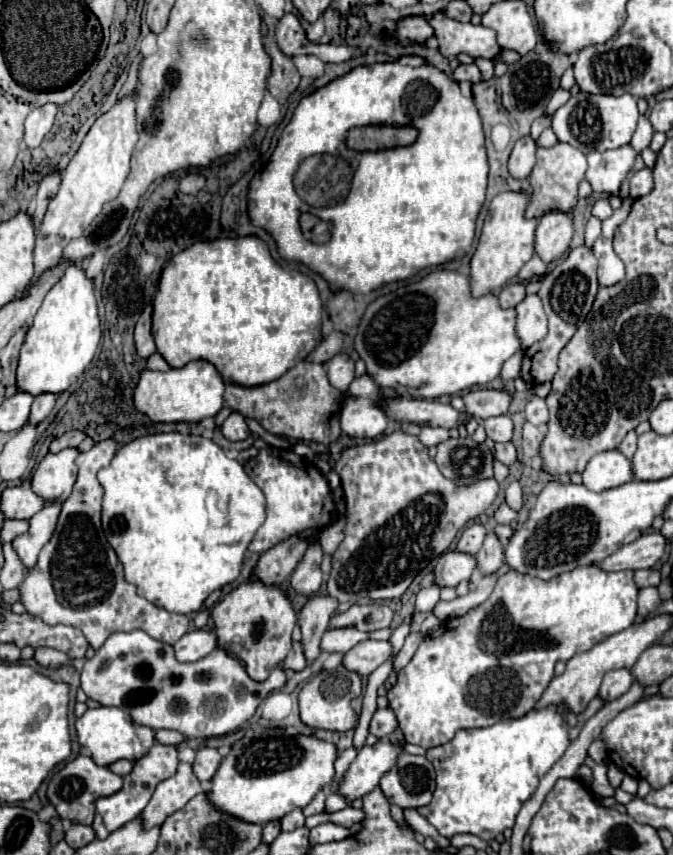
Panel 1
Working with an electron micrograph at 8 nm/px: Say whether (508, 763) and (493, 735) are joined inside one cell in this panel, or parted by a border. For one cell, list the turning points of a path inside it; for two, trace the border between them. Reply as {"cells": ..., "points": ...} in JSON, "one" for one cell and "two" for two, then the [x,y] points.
{"cells":"one","points":[[504,748]]}

